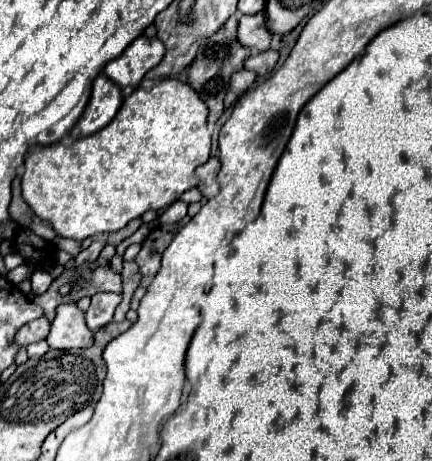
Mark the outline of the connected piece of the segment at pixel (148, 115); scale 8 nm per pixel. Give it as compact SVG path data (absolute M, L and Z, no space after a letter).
M165 78L161 80L159 84L155 84L151 90L145 90L145 88L135 88L135 92L131 96L125 98L123 106L119 108L117 116L113 118L113 122L105 128L105 130L99 130L95 134L91 134L89 138L79 138L75 140L71 146L63 146L61 142L59 144L53 144L53 146L37 146L25 160L25 176L23 176L23 198L25 202L33 208L33 212L43 218L43 220L49 220L51 226L55 228L55 232L63 238L73 238L73 240L85 240L87 236L95 236L95 234L103 234L103 232L115 232L115 230L121 230L125 228L131 220L139 218L143 212L147 210L161 210L161 208L167 208L169 204L173 204L175 200L181 198L183 192L191 190L197 186L195 182L195 168L205 164L209 160L209 150L211 150L211 134L207 130L207 104L197 96L197 92L193 92L193 88L189 88L187 82L179 82L175 78Z

